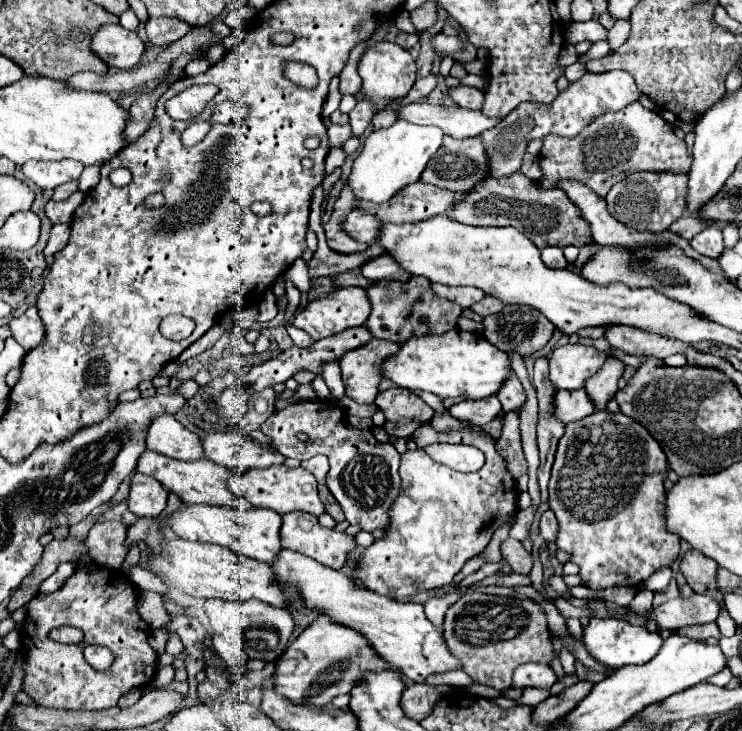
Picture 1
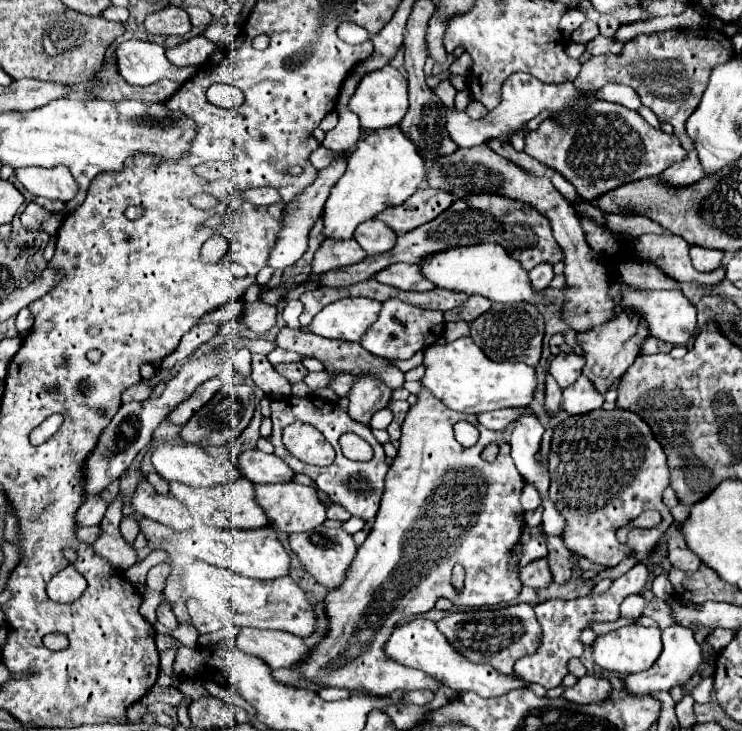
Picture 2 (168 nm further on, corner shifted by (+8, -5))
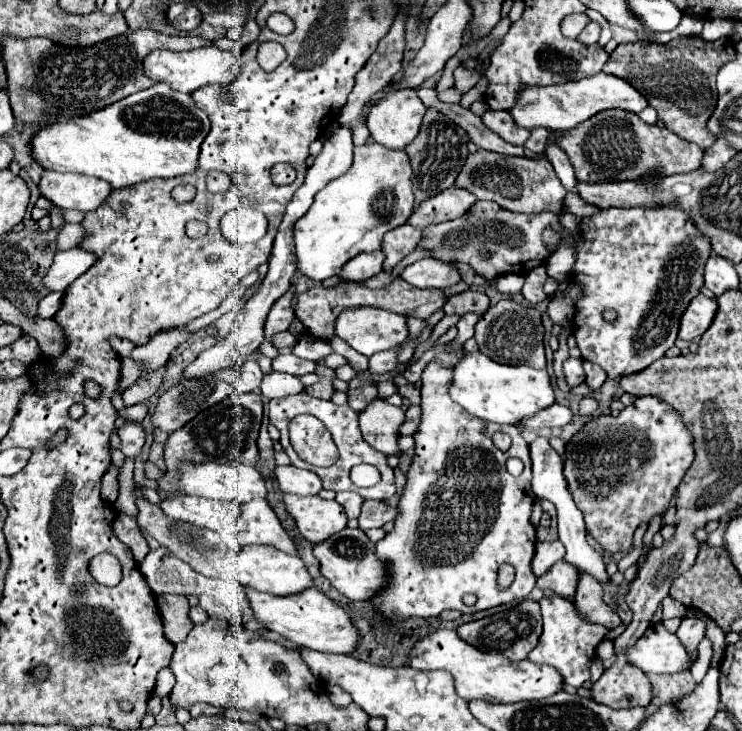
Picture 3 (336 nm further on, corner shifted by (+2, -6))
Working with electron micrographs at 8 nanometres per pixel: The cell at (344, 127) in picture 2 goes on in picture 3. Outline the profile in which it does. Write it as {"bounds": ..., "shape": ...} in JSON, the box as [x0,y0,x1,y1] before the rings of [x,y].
{"bounds":[338,15,406,145],"shape":[[[398,15],[398,17],[396,17],[396,21],[394,21],[394,25],[390,27],[388,35],[378,43],[378,47],[376,47],[376,51],[372,53],[372,57],[366,61],[366,65],[362,67],[362,71],[356,75],[356,85],[354,85],[354,89],[352,89],[352,93],[350,93],[350,97],[348,97],[348,101],[346,101],[346,105],[344,105],[342,111],[340,111],[338,123],[340,123],[340,125],[350,125],[350,127],[354,129],[354,145],[364,145],[366,139],[370,137],[368,127],[360,121],[364,103],[366,103],[374,93],[378,93],[384,85],[388,85],[388,83],[396,77],[396,73],[402,69],[402,55],[404,55],[404,21],[406,21],[404,15]]]}

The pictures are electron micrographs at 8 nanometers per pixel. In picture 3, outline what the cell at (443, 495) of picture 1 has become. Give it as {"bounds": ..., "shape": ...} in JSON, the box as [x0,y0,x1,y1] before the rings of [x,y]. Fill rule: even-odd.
{"bounds":[370,347,536,621],"shape":[[[464,347],[456,349],[456,351],[444,351],[440,355],[436,355],[432,359],[432,363],[426,365],[424,373],[422,373],[422,423],[418,427],[418,433],[414,435],[414,441],[416,441],[416,457],[414,457],[414,463],[408,471],[408,477],[406,477],[406,487],[404,487],[404,493],[402,493],[402,499],[398,503],[398,509],[400,509],[400,517],[396,519],[396,527],[394,531],[390,531],[382,541],[376,543],[376,553],[378,557],[382,559],[388,559],[390,563],[390,581],[388,585],[370,601],[372,607],[378,607],[378,611],[382,611],[386,617],[390,617],[392,621],[402,621],[402,619],[408,619],[408,617],[438,617],[444,609],[458,609],[462,613],[476,613],[476,611],[484,611],[484,609],[490,609],[490,607],[496,607],[496,605],[502,605],[502,603],[510,603],[510,601],[516,601],[516,599],[526,599],[528,593],[534,589],[536,585],[536,575],[532,573],[530,569],[530,561],[534,557],[534,549],[536,549],[536,529],[534,525],[530,523],[530,513],[532,513],[532,505],[534,505],[534,493],[532,493],[532,487],[530,487],[530,481],[532,481],[532,465],[530,465],[530,451],[528,451],[528,443],[524,441],[524,437],[520,435],[520,431],[512,425],[498,425],[498,423],[488,423],[488,421],[482,421],[470,413],[466,413],[466,409],[462,409],[458,403],[452,401],[448,389],[450,389],[450,377],[452,377],[452,371],[454,371],[454,361],[458,361],[458,357],[462,357],[464,353]],[[496,431],[504,431],[512,437],[512,447],[508,451],[500,451],[494,443],[492,443],[492,435]],[[510,457],[518,457],[524,461],[524,473],[520,477],[512,477],[508,471],[506,471],[506,459]],[[502,563],[510,563],[514,569],[516,569],[516,579],[512,583],[510,589],[502,591],[498,589],[498,567]],[[466,593],[474,593],[478,595],[478,601],[476,605],[468,607],[462,603],[462,597]]]}

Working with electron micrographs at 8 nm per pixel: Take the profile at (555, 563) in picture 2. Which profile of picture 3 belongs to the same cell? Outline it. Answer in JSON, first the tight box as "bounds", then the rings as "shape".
{"bounds":[574,573,620,629],"shape":[[[580,573],[578,591],[574,595],[574,605],[580,617],[584,617],[586,621],[594,621],[608,629],[616,629],[620,625],[620,617],[616,615],[616,611],[612,611],[612,607],[604,603],[602,585],[586,573]]]}

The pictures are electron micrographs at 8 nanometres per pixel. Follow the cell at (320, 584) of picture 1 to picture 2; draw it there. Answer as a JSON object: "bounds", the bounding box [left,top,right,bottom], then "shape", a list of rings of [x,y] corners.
{"bounds":[384,618,526,698],"shape":[[[416,618],[410,620],[406,624],[400,624],[392,630],[392,636],[388,640],[388,644],[384,644],[384,654],[408,668],[416,668],[426,672],[428,676],[436,678],[438,682],[442,682],[444,686],[452,688],[452,690],[472,690],[482,698],[492,698],[492,696],[502,696],[510,690],[522,688],[526,686],[524,680],[516,678],[516,676],[504,676],[500,672],[496,672],[492,666],[486,664],[472,664],[468,662],[464,656],[460,656],[444,638],[444,634],[436,628],[436,624],[432,620],[426,618]]]}

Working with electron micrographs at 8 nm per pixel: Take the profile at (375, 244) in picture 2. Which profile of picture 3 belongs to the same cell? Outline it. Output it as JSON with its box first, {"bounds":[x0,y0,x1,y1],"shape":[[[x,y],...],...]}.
{"bounds":[382,223,422,273],"shape":[[[408,223],[388,231],[384,235],[384,245],[382,245],[382,251],[386,255],[384,271],[390,273],[406,255],[410,255],[418,247],[420,239],[422,239],[422,229],[416,229]]]}

